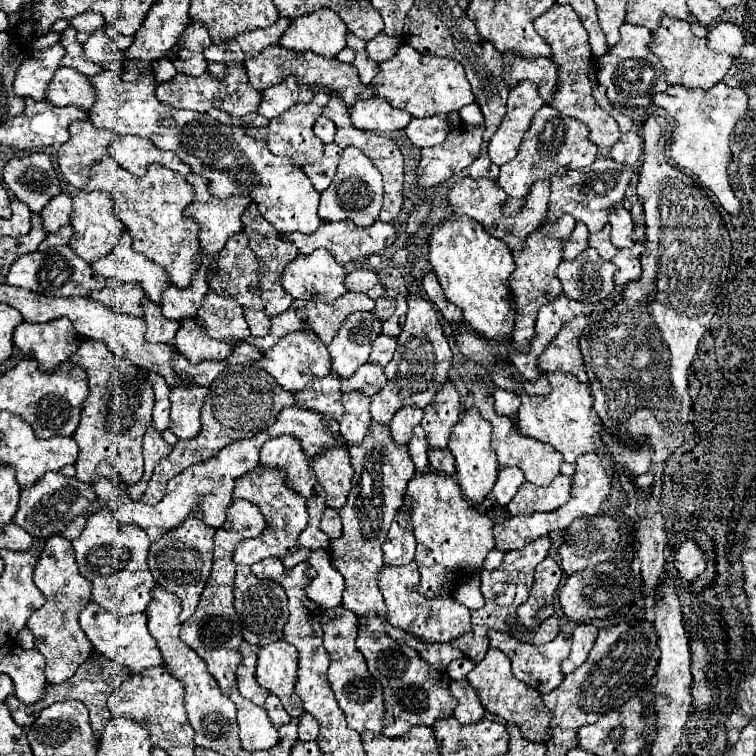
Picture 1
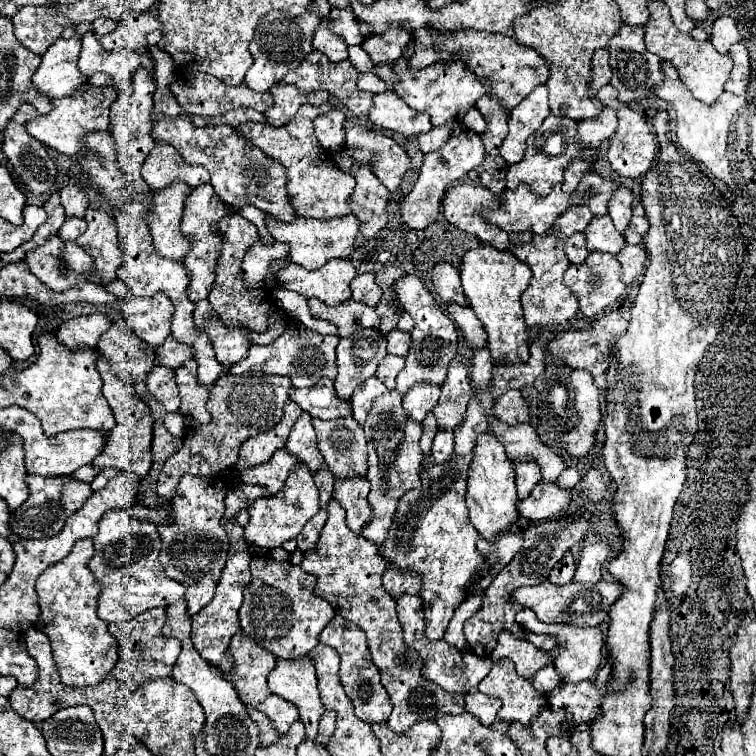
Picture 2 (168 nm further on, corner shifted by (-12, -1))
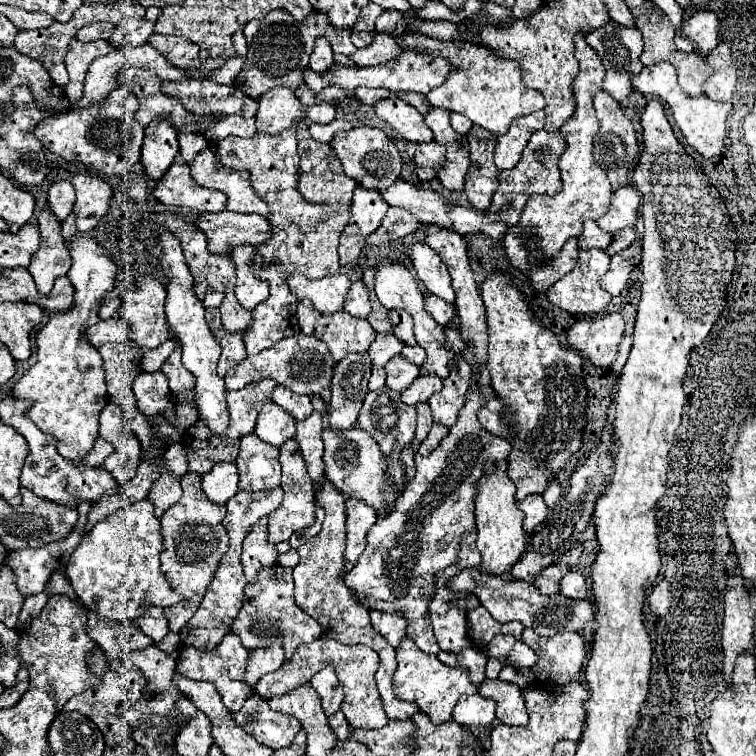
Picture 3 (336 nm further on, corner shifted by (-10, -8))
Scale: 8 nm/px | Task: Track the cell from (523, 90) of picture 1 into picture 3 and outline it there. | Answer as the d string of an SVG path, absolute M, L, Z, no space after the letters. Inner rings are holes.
M544 110L516 118L504 136L496 136L494 164L500 170L512 168L520 160L522 150L524 150L526 142L530 140L530 136L542 128L544 128Z

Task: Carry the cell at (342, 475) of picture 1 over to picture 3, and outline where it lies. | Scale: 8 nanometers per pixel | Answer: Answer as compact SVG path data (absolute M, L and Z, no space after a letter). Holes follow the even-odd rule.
M346 500L346 556L344 556L344 572L354 568L354 562L358 562L364 546L366 546L366 532L376 522L374 510L356 500Z

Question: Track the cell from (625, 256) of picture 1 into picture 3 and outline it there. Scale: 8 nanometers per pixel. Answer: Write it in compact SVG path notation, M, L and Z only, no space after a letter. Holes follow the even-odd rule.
M614 254L610 258L610 268L608 272L602 276L602 288L610 294L610 296L618 296L630 276L630 270L632 270L632 264L630 260L626 260L624 256L620 254Z

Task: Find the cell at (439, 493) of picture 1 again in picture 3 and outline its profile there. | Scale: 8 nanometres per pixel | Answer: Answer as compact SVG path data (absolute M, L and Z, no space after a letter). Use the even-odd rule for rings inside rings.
M482 390L470 392L466 398L464 408L460 410L458 422L454 428L450 428L450 434L446 440L440 442L440 446L428 454L420 456L416 454L416 476L414 480L406 486L406 490L400 494L396 500L396 508L386 516L378 518L376 524L368 530L366 534L366 548L362 556L358 558L356 566L346 572L344 582L346 586L354 592L354 596L368 606L368 610L386 610L388 614L402 614L406 618L406 636L414 640L414 644L428 654L438 654L438 642L434 638L434 632L430 630L430 618L428 618L428 604L434 596L434 574L438 570L444 570L446 566L456 564L458 560L458 546L460 546L460 536L464 532L474 530L474 494L478 492L478 482L484 476L486 464L498 464L508 458L510 452L510 442L506 438L490 434L476 418L478 408L486 402L486 398L494 396L484 394Z

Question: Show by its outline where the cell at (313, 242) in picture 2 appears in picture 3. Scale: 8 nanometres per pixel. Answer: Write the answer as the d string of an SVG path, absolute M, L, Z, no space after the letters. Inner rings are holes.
M202 212L196 216L196 226L208 238L210 252L226 254L240 244L260 244L270 238L270 222L258 214L238 212Z

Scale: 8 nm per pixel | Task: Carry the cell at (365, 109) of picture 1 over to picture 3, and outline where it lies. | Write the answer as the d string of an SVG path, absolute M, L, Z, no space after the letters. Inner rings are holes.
M392 94L390 98L384 98L376 102L376 114L386 120L404 140L408 142L432 142L432 132L424 124L424 116L408 102Z

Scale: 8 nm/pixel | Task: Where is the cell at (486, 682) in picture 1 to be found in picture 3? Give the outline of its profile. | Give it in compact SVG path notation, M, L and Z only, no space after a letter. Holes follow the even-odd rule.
M486 680L480 690L482 696L496 700L496 718L502 724L510 726L526 726L528 724L528 712L524 706L524 698L520 694L520 688L510 682L502 680Z

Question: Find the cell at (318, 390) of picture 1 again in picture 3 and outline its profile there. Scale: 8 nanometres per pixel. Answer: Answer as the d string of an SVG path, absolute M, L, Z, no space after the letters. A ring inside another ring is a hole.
M276 384L272 390L272 402L282 406L284 410L288 410L296 420L306 420L314 410L324 412L324 414L328 410L328 404L320 396L296 394L290 388L280 386L280 384Z

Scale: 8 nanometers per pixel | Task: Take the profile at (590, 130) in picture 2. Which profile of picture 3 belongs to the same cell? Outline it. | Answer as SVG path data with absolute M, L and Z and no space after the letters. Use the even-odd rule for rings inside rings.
M579 32L574 43L576 48L576 58L580 64L580 72L572 82L572 94L576 100L576 110L574 116L570 120L564 122L560 134L566 140L566 150L560 158L560 172L562 172L562 190L550 198L544 196L532 196L520 216L518 226L508 228L502 244L504 244L504 252L508 256L508 260L512 262L512 266L522 272L528 274L528 258L526 258L526 242L520 238L520 230L526 228L526 224L530 224L532 234L538 234L540 238L540 252L544 254L546 260L554 258L562 244L570 238L570 236L580 236L583 230L584 220L598 220L610 204L610 182L606 178L606 172L594 162L592 158L592 140L598 134L598 118L592 106L592 98L594 94L602 88L602 80L606 76L606 70L602 66L602 60L598 58L598 54L586 44L584 35Z

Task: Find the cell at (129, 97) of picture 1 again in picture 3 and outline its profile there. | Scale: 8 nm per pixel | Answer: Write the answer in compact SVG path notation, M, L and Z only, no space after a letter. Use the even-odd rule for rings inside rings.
M216 146L202 150L190 164L190 172L200 186L220 190L228 196L226 208L232 212L256 212L268 216L266 202L252 190L248 172L234 172L230 168L216 168Z

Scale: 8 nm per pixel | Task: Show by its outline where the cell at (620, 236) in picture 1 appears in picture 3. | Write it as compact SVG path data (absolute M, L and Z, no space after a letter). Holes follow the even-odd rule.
M624 186L612 194L608 212L602 218L598 218L596 224L608 234L616 234L628 226L634 226L638 206L640 206L638 192L632 186Z

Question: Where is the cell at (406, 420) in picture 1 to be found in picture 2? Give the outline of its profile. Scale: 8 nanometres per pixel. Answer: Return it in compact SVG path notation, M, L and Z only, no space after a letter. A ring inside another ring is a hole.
M416 385L404 395L404 411L408 417L412 417L416 423L422 423L438 403L440 387L436 385Z

